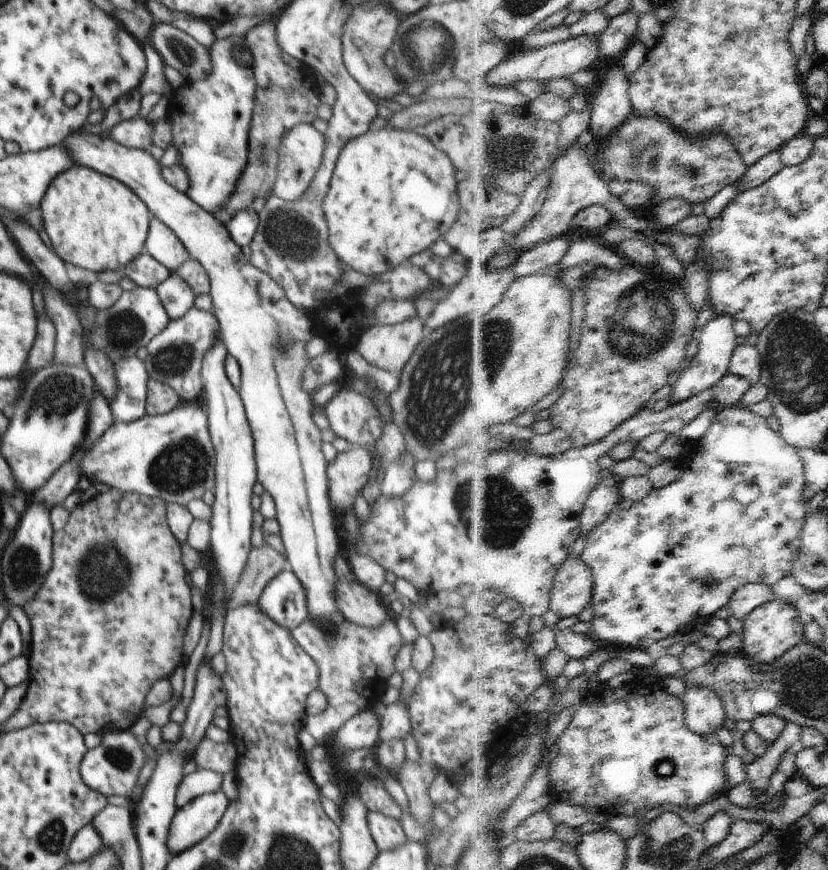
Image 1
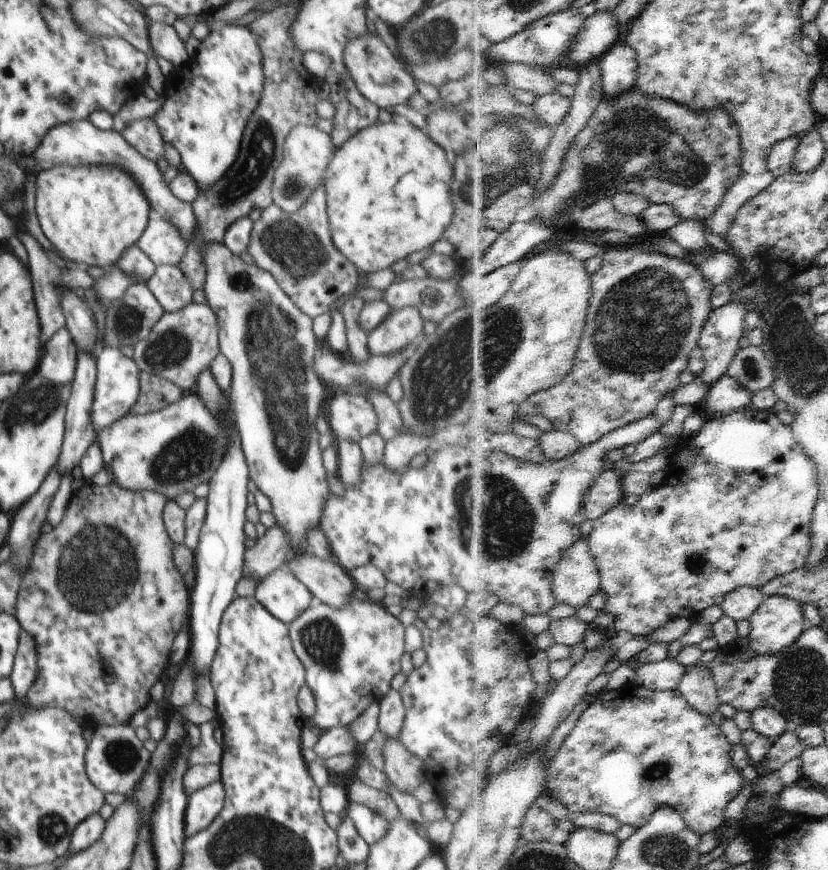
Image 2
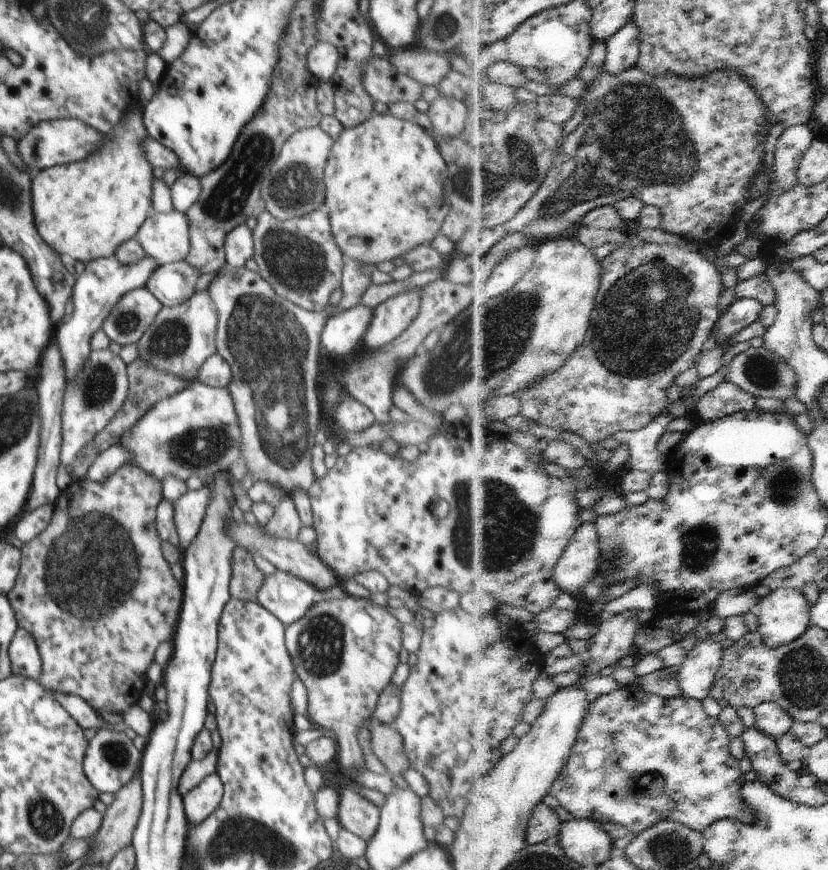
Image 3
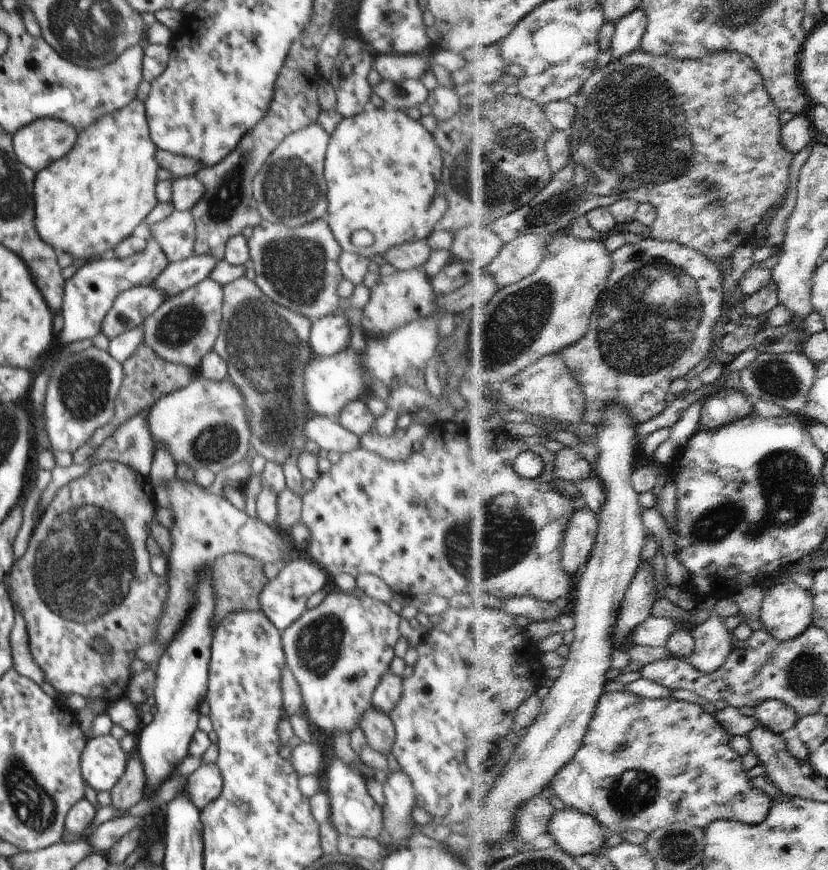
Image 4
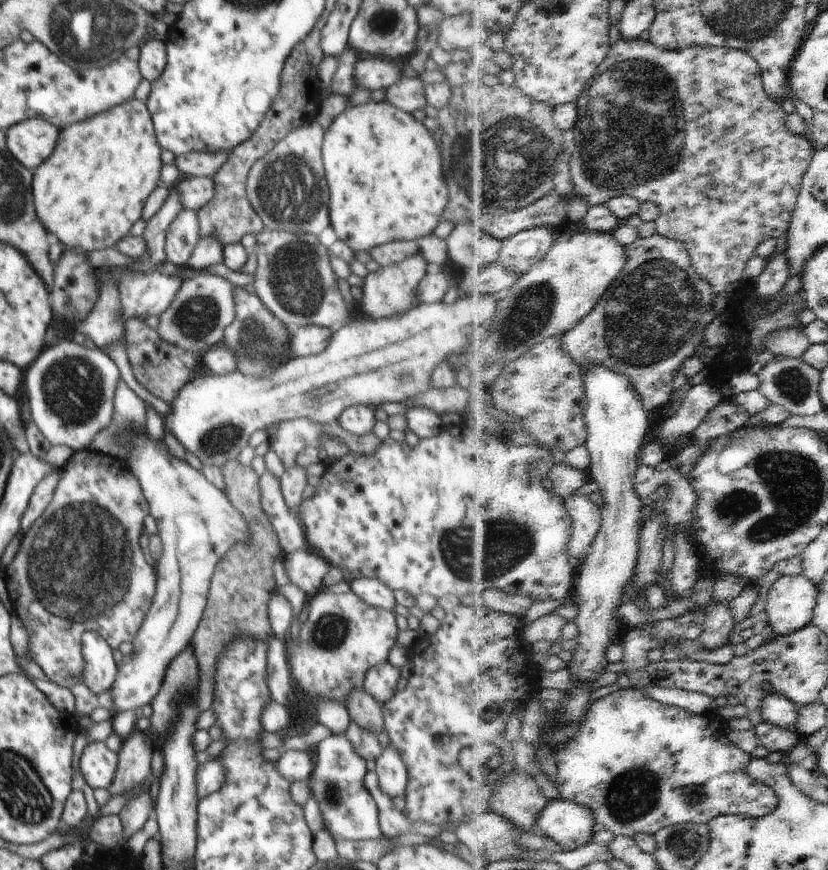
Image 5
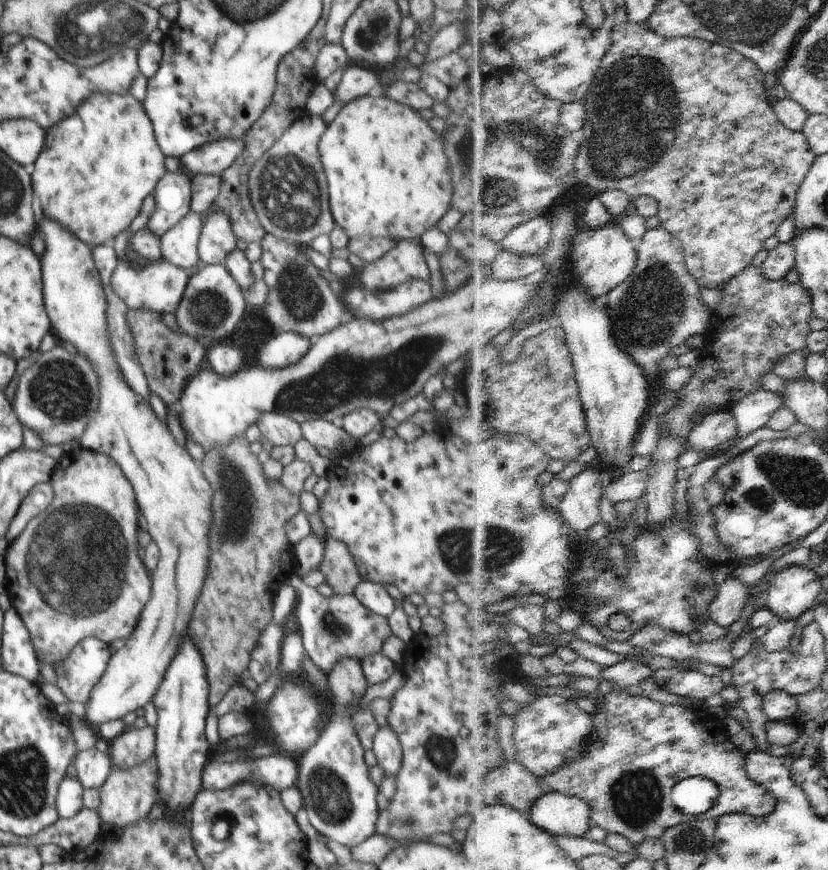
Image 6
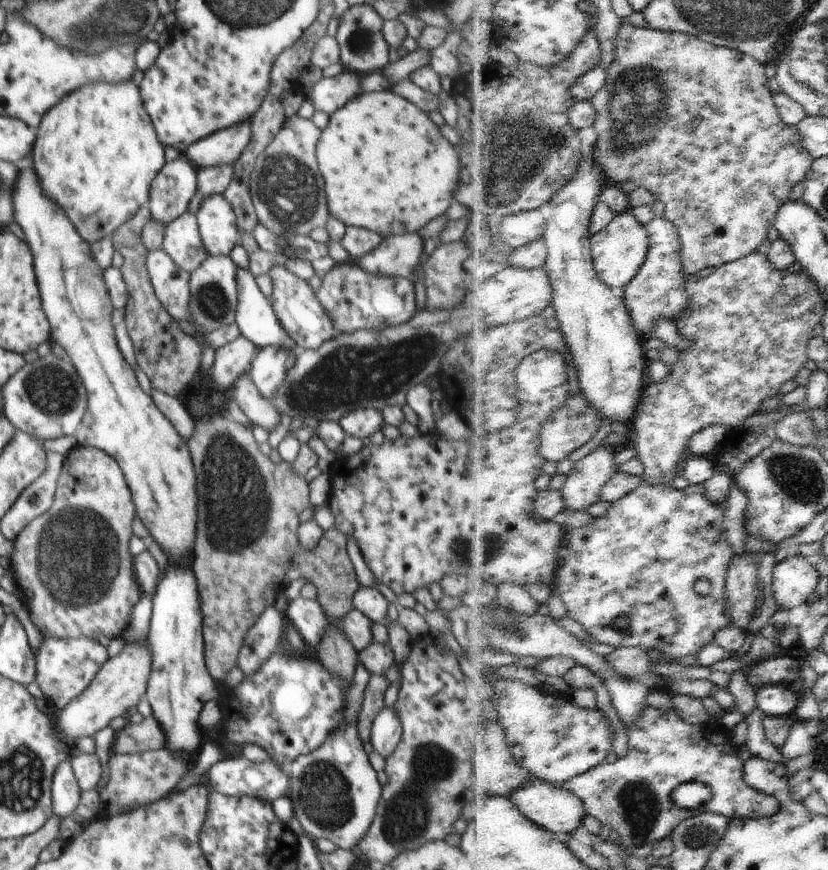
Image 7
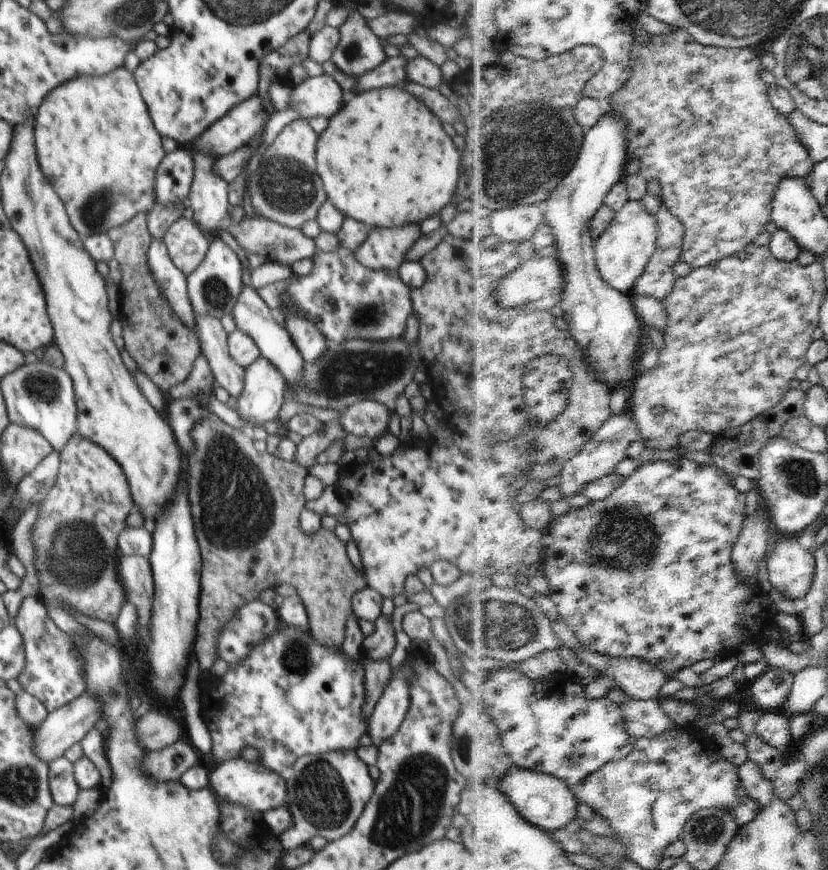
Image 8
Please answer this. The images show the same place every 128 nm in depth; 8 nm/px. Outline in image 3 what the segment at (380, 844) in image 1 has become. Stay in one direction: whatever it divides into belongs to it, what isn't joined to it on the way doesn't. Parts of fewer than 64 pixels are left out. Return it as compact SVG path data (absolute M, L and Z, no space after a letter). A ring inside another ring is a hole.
M351 785L339 792L339 823L365 841L370 841L379 825L380 809L354 791Z

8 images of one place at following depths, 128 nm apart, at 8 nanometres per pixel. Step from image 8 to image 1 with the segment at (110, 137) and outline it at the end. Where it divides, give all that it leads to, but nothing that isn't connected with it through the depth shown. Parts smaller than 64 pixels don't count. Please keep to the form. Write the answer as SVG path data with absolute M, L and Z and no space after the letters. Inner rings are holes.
M74 165L52 181L42 199L40 211L52 248L66 265L81 266L98 273L124 268L144 252L152 217L150 209L123 182L82 165Z

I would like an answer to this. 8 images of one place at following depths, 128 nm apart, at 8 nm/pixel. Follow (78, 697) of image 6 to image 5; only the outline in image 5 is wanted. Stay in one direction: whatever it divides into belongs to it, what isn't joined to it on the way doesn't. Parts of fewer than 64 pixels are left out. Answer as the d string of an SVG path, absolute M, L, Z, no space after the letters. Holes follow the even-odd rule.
M88 631L81 638L84 670L83 682L100 696L109 690L118 674L118 667L112 657L108 641L96 631Z

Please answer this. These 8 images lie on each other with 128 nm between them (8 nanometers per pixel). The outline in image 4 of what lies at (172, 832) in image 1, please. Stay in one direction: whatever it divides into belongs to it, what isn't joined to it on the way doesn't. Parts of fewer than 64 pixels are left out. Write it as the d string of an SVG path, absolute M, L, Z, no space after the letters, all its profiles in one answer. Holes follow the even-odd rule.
M200 765L188 775L185 792L192 804L201 811L209 802L216 800L223 789L223 778L218 765Z

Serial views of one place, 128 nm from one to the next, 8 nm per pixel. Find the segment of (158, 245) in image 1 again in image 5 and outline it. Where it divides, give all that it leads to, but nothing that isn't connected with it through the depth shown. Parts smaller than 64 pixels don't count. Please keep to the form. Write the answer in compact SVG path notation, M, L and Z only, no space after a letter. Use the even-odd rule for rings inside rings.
M182 209L170 223L165 238L165 253L172 264L183 266L200 239L197 211Z

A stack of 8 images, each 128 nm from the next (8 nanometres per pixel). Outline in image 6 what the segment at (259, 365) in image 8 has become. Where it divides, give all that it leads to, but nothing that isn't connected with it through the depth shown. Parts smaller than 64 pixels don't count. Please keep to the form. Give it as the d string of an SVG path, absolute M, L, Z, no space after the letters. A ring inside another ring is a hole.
M277 332L260 347L260 366L270 370L290 366L309 351L313 340L299 332Z

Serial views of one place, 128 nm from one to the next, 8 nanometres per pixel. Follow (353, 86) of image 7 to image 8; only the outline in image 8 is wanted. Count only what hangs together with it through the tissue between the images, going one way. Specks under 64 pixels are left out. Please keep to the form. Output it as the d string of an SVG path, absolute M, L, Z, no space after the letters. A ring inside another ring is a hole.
M330 75L307 78L304 82L292 85L289 108L307 120L313 116L334 116L345 104L346 93Z

